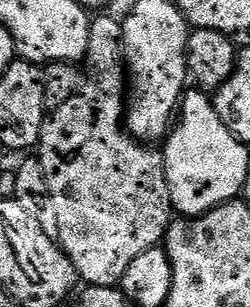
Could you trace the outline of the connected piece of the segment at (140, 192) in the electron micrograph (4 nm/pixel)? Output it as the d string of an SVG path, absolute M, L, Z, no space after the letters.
M95 16L91 20L84 73L78 93L43 121L36 157L42 162L50 198L56 207L56 240L70 257L79 278L86 285L118 285L132 259L155 248L170 227L172 206L166 182L166 162L163 154L154 150L157 148L135 141L124 124L128 70L124 64L122 21L119 18Z

